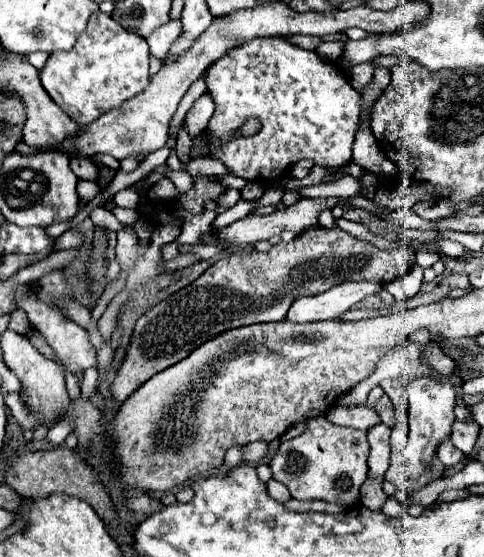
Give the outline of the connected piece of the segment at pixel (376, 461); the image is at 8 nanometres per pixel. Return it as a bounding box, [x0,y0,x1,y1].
[369,422,391,476]

